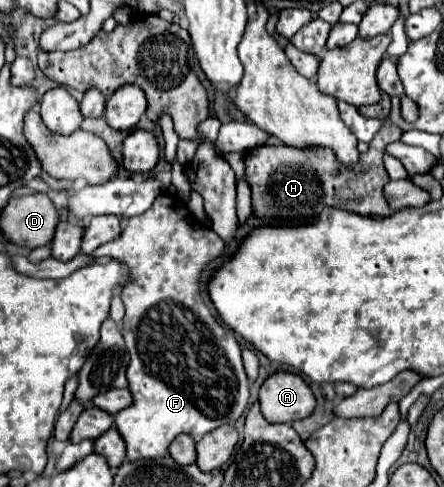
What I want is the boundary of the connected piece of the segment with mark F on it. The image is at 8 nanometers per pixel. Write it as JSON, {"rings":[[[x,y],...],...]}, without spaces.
{"rings":[[[161,193],[149,211],[129,219],[127,227],[117,239],[101,245],[93,253],[93,257],[113,257],[125,261],[135,277],[121,293],[127,309],[123,317],[123,337],[131,355],[127,381],[133,403],[115,417],[117,429],[127,443],[129,461],[163,457],[171,441],[181,433],[189,433],[197,439],[225,423],[235,423],[249,403],[251,383],[243,369],[241,345],[235,333],[213,317],[199,289],[201,271],[213,259],[221,257],[225,243],[211,227],[199,223],[187,213],[187,205],[177,195]]]}

